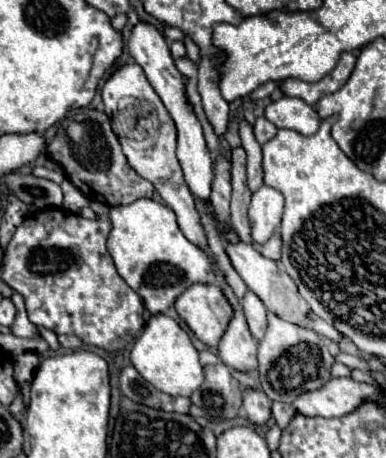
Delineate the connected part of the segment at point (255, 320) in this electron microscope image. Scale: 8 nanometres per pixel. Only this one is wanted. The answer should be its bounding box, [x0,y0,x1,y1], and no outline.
[241,291,267,339]

